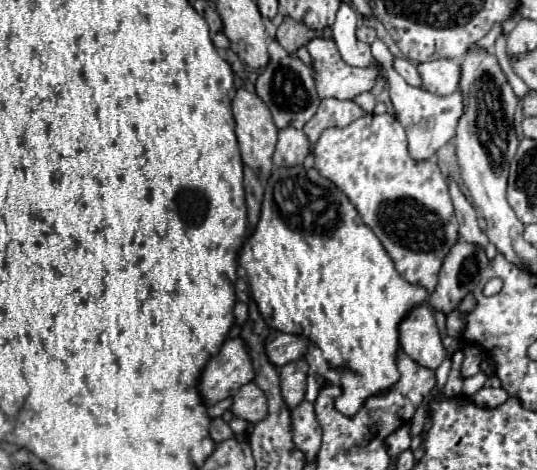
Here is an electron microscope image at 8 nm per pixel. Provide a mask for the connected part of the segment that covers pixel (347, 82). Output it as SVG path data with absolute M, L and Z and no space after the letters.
M315 37L311 39L307 45L307 51L311 55L311 69L313 69L313 77L315 77L315 85L317 85L317 93L321 99L325 97L333 97L333 99L353 99L357 97L359 93L365 93L365 91L371 91L377 77L381 75L383 67L381 63L373 63L369 67L351 67L347 65L339 51L337 51L337 45L333 43L331 37Z

